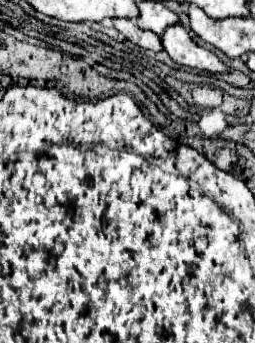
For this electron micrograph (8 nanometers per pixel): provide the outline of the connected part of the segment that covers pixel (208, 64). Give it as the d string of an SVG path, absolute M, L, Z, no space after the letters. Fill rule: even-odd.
M180 24L170 26L164 32L162 44L164 44L164 50L170 54L170 58L180 66L198 68L198 70L204 70L210 74L228 74L230 72L230 68L224 62L220 62L212 50L198 46L190 38L188 30L182 28Z

